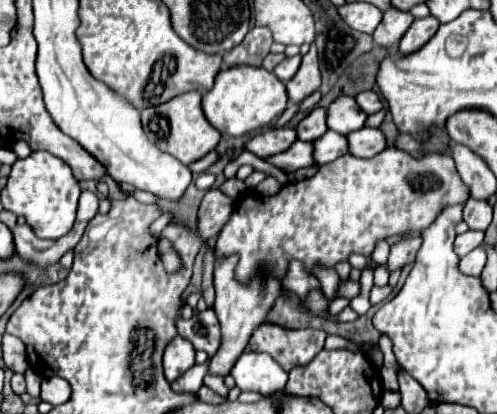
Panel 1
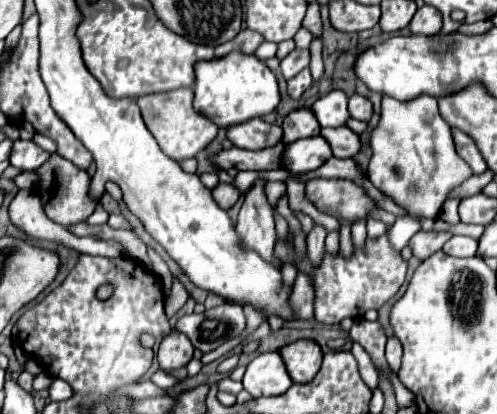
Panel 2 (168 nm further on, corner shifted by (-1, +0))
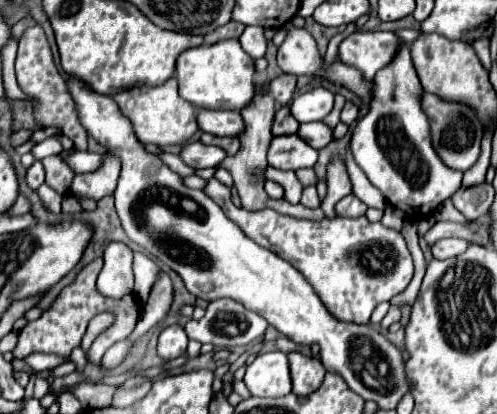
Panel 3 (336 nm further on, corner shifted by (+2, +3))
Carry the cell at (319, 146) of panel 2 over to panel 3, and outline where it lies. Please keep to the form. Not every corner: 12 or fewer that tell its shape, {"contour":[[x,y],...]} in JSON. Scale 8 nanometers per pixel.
{"contour":[[297,134],[275,136],[267,164],[279,170],[313,168],[317,150]]}

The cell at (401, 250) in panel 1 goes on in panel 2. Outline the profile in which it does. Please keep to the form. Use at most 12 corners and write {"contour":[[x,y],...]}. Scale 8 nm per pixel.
{"contour":[[424,233],[410,239],[408,247],[426,259],[450,239],[450,233]]}

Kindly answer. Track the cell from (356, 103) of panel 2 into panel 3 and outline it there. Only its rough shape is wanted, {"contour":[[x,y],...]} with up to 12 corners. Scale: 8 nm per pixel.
{"contour":[[347,102],[341,112],[341,122],[351,126],[357,118],[355,104]]}

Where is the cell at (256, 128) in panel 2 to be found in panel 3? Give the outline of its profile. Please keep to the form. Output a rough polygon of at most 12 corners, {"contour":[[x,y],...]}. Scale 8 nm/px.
{"contour":[[197,110],[201,132],[237,136],[243,130],[239,112]]}

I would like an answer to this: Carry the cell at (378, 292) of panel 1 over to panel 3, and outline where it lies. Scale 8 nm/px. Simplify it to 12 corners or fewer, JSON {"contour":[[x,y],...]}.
{"contour":[[203,192],[297,266],[331,314],[369,322],[403,292],[401,232],[367,216],[314,221]]}

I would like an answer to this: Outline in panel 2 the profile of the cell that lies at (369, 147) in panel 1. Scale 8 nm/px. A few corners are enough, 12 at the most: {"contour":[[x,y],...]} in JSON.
{"contour":[[350,127],[322,129],[340,159],[354,157],[362,139]]}

